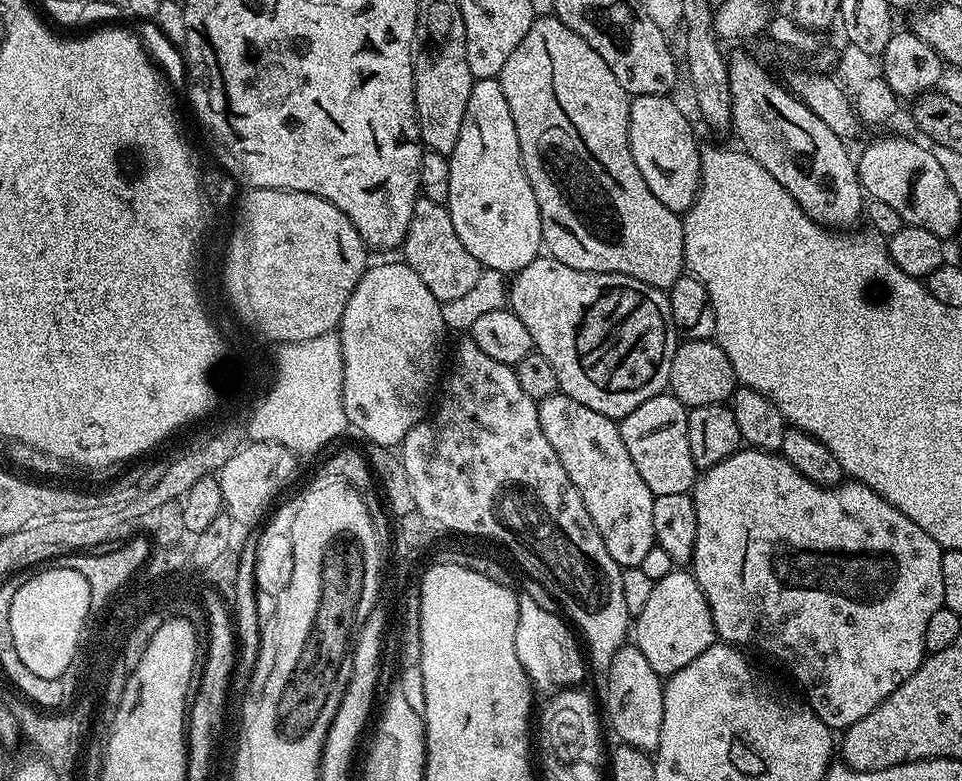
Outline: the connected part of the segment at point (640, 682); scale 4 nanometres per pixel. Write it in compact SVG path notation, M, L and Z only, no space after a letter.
M630 642L625 643L625 645L618 650L618 653L615 654L614 658L611 659L611 665L608 669L606 669L606 676L608 676L608 689L604 692L604 706L602 702L602 708L604 712L605 710L608 711L608 720L606 716L607 727L609 724L609 726L616 731L616 736L618 738L617 741L619 741L620 744L629 744L631 748L637 748L638 750L642 750L643 752L647 752L649 754L655 753L658 742L662 738L662 702L664 701L664 680L657 674L657 672L655 672L655 670L651 668L650 662L643 657L642 652Z

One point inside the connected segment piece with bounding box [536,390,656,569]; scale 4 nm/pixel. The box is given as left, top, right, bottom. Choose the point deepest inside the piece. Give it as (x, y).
(589, 445)

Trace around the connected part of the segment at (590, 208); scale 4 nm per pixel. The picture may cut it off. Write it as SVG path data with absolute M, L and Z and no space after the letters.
M554 14L537 16L532 21L530 30L526 30L526 38L514 46L514 54L506 58L506 66L502 66L499 77L502 94L506 94L506 106L510 106L510 118L514 118L514 130L518 130L518 146L526 178L530 182L530 190L534 190L534 198L538 202L538 214L542 222L540 239L547 255L558 262L570 266L574 270L587 272L617 272L630 278L638 278L638 282L646 282L661 290L668 290L679 276L685 275L684 267L684 221L677 213L672 212L658 198L650 186L646 186L646 178L638 170L634 162L634 154L630 154L630 106L632 101L622 82L614 78L614 70L602 62L598 50L590 47L583 38L578 38L570 26L566 26Z

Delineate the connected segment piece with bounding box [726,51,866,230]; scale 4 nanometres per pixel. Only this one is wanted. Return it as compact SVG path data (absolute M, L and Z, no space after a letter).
M728 52L728 77L730 78L730 98L732 99L732 127L740 139L743 151L762 170L766 170L791 194L798 206L816 224L823 224L829 230L848 230L851 224L862 220L866 208L866 193L860 186L860 176L856 173L856 160L848 153L845 137L834 134L810 106L806 106L780 84L748 52Z

